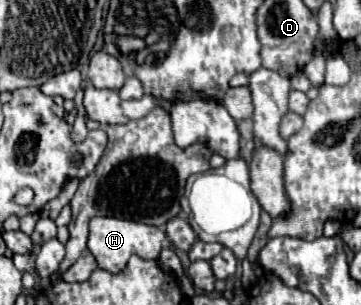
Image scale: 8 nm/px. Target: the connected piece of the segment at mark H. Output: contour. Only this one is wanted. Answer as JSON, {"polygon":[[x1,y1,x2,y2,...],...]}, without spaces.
{"polygon":[[94,217,90,221,88,249,92,251,94,259,98,261,98,267,106,269,110,273,122,271,126,267,130,255,138,255,142,259,158,259,164,241,166,241,166,233,162,233,162,229,158,229,154,225,144,225,138,221,116,219,116,217]]}

